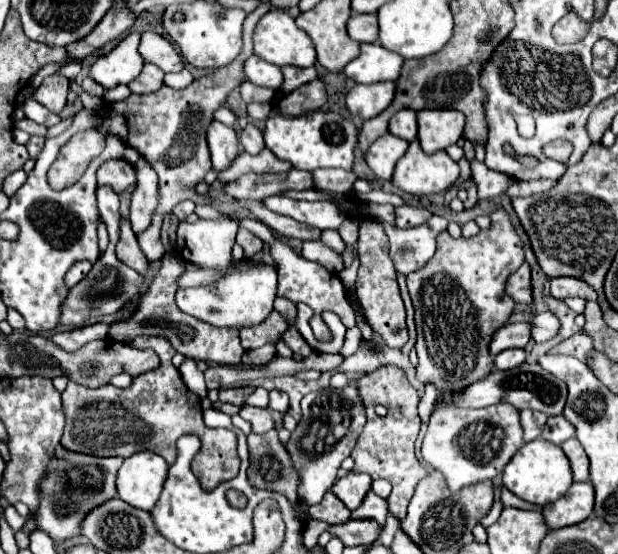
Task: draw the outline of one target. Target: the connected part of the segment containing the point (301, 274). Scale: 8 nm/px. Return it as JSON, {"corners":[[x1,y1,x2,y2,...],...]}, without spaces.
{"corners":[[267,240,267,244,271,246,271,254,277,262,277,272,279,272,279,288,277,288,277,294,279,296,285,296,289,298,291,302,305,302,307,306,311,306,317,314,329,310,329,312,335,312,341,322,347,326,347,328,353,328,355,326,355,312,347,300,347,294,345,294,345,288,341,284,341,280,337,278,337,274,331,274,327,268,323,268,321,264,315,264,315,262,309,262,305,260,303,256,297,256,287,244,275,240]]}

